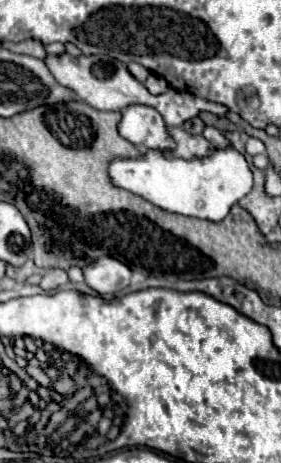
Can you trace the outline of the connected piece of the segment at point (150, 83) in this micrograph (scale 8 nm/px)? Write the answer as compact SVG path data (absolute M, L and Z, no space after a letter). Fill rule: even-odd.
M151 74L151 76L147 78L145 86L147 86L147 90L149 90L151 94L155 94L155 96L159 96L159 94L163 94L163 92L169 90L169 84L165 84L165 80L161 80L161 76L155 76L155 74Z

